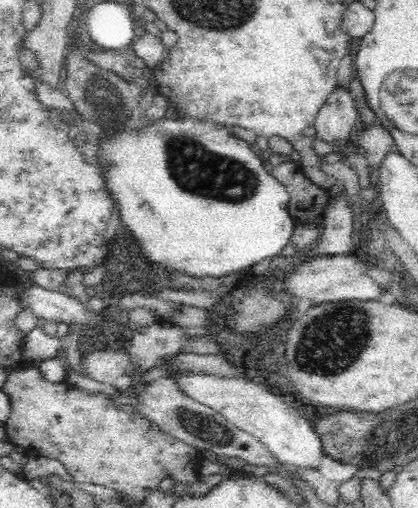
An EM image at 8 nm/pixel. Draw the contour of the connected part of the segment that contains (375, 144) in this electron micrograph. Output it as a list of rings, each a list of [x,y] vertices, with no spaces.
[[[375,123],[372,127],[365,128],[358,138],[355,138],[358,147],[366,151],[366,159],[372,169],[378,169],[383,157],[388,152],[396,150],[394,134],[384,128],[380,123]]]

